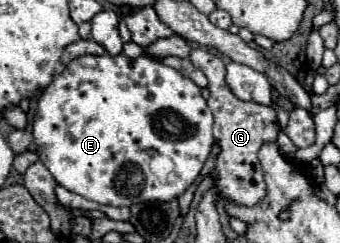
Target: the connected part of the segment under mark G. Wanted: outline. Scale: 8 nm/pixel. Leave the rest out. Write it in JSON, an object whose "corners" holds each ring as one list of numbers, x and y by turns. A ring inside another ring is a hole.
{"corners":[[193,49,189,59,209,79,211,95,207,99,207,105,215,119,213,137,221,149,215,159,215,169,211,171,211,177,221,197,245,207,253,207,261,203,267,193,267,187,263,181,263,169,261,169,257,153,263,145,277,141,277,135,281,131,277,123,277,111,271,105,257,105,253,101,241,101,239,97,235,97,225,83,225,63,219,57,207,53,205,49]]}

